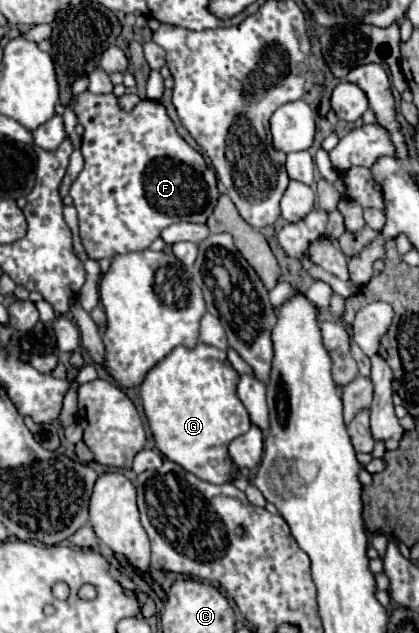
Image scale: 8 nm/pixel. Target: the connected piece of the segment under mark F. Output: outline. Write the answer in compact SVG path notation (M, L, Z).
M83 92L77 98L75 114L85 128L81 140L85 168L71 184L69 196L79 212L79 236L87 258L111 260L117 254L145 250L155 238L159 238L163 228L179 220L197 224L207 222L219 200L215 172L205 164L203 156L177 134L175 124L161 102L141 100L131 112L125 112L117 106L115 94Z

